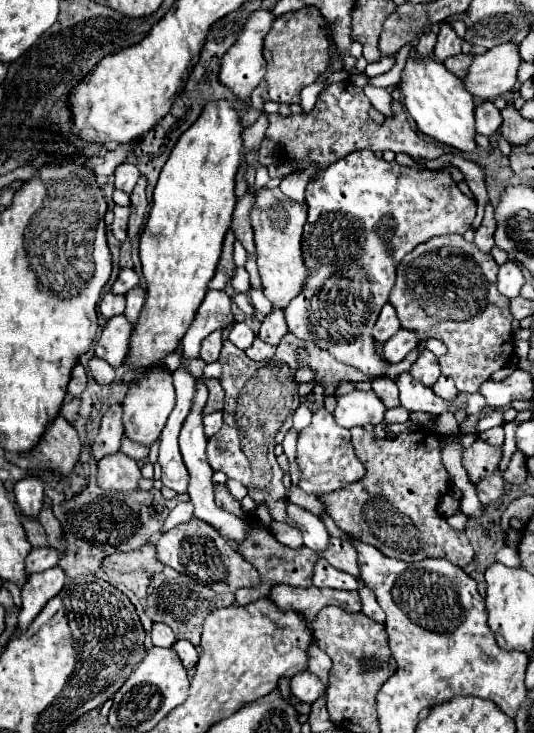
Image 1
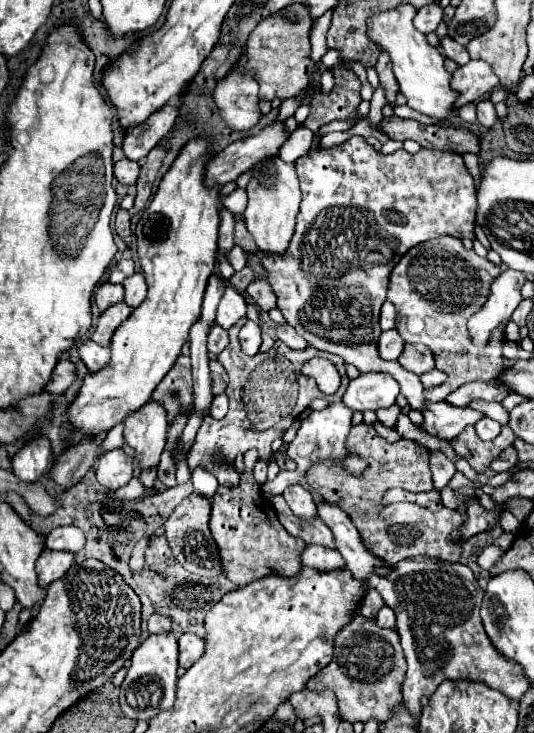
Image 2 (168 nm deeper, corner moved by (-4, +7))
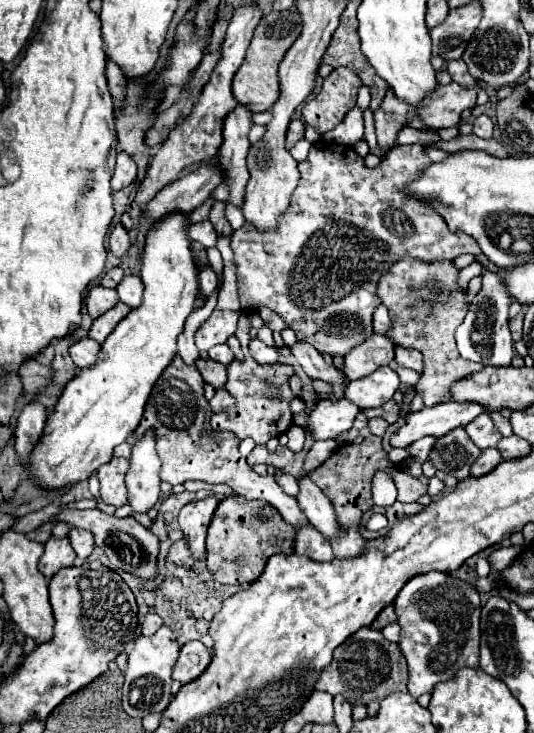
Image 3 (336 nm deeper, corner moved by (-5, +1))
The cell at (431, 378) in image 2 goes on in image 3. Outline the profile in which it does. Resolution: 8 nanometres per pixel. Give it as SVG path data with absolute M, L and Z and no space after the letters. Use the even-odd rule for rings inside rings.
M393 364L393 370L399 374L399 378L401 378L401 384L403 386L407 386L407 388L411 388L411 386L415 386L417 382L419 382L419 372L415 372L415 370L409 370L409 368L403 368L403 366L399 366L399 364Z

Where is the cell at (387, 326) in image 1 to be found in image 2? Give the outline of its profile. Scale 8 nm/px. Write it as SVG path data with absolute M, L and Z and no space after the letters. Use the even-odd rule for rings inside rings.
M384 302L382 306L382 314L380 314L380 326L382 330L392 330L396 326L396 308L392 302Z

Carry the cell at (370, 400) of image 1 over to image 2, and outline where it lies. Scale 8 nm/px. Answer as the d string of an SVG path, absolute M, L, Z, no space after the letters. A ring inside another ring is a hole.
M360 374L356 380L350 380L342 402L354 410L354 412L366 412L366 410L380 410L380 408L390 408L396 402L396 396L400 394L398 382L390 378L388 374Z

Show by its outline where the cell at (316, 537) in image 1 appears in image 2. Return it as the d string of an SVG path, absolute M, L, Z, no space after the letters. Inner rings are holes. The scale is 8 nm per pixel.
M300 484L290 486L290 488L284 490L282 496L288 502L290 510L294 512L294 516L298 516L298 518L302 518L306 522L318 518L318 510L316 510L316 504L312 500L312 494L304 486L300 486Z

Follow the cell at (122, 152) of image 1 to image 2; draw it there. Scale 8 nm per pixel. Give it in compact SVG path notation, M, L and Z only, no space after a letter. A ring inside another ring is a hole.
M166 104L162 110L154 112L146 122L134 126L124 138L122 144L124 156L130 160L144 158L158 144L158 140L170 132L176 116L178 116L178 106Z

